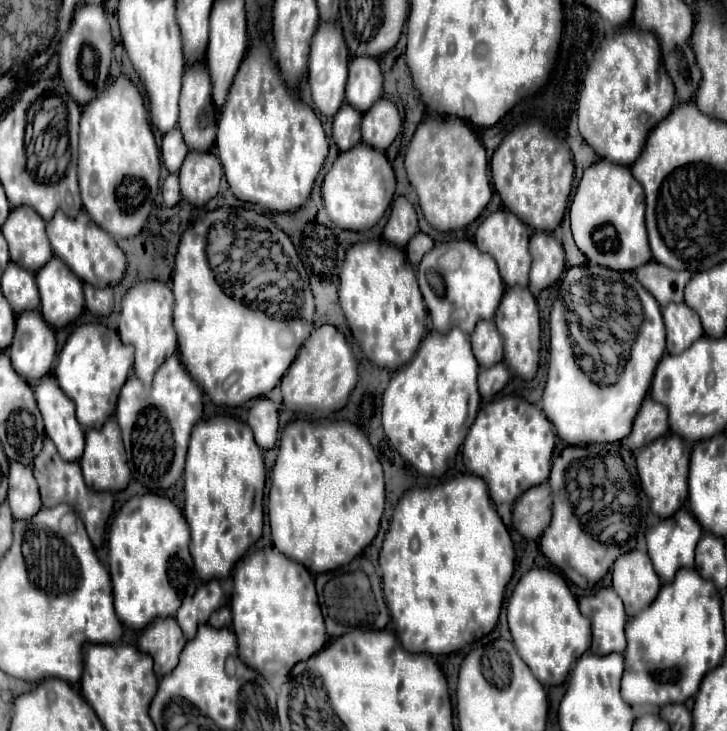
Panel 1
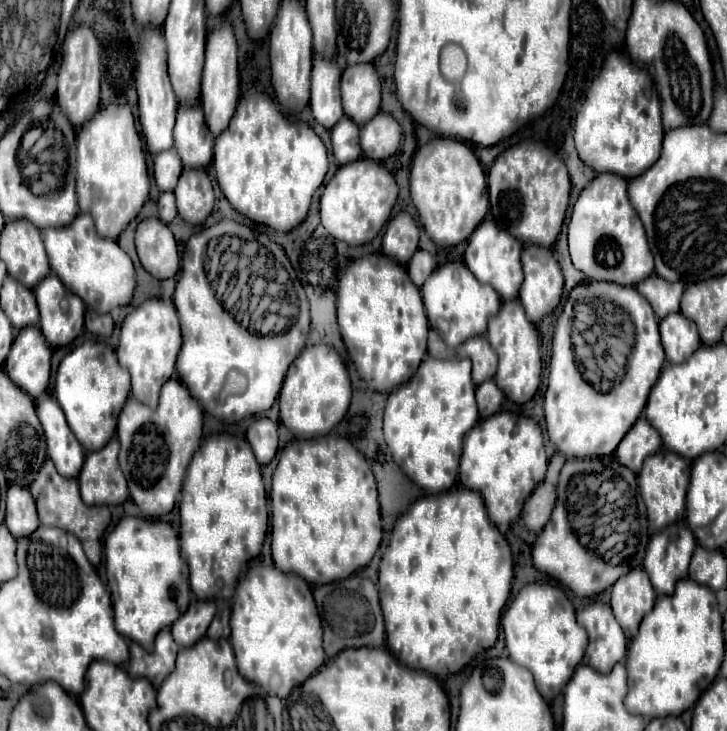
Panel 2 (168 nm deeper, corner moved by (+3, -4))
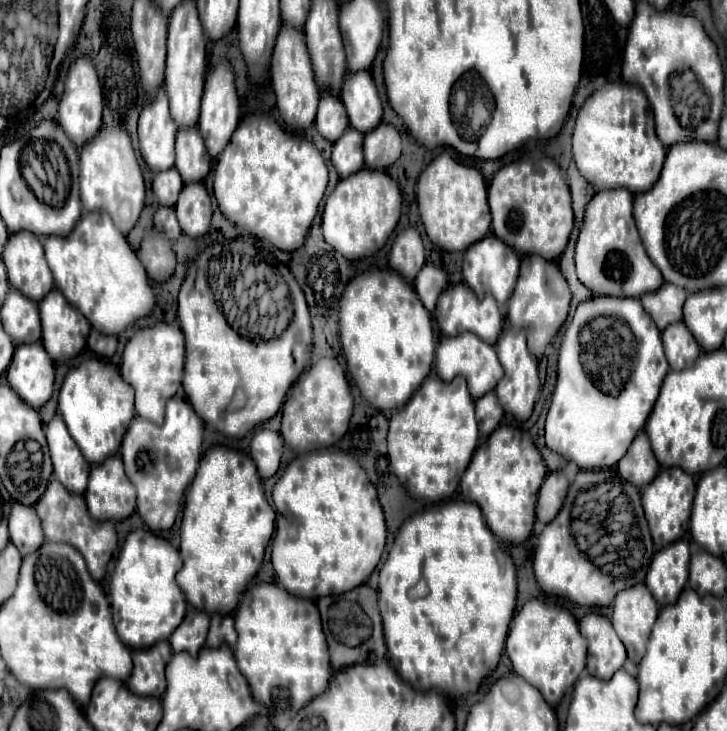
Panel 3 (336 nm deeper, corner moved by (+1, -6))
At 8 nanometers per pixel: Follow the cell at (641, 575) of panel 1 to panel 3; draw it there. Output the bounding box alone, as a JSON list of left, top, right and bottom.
[612,582,658,664]

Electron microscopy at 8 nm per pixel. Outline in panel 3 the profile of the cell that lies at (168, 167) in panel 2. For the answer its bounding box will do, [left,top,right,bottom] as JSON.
[152,166,184,206]

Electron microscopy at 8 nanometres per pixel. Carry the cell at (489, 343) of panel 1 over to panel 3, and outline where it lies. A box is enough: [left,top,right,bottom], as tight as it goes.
[436,332,504,400]

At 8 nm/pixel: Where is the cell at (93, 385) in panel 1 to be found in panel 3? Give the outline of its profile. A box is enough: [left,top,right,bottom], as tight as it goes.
[58,358,134,464]

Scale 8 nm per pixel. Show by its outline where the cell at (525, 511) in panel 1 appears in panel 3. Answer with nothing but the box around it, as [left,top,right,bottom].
[536,472,568,524]

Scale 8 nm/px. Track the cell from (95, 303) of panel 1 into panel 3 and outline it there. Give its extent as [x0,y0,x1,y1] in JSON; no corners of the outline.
[88,330,118,358]

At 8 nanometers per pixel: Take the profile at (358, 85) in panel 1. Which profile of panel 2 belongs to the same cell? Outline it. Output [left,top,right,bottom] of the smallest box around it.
[342,64,380,126]

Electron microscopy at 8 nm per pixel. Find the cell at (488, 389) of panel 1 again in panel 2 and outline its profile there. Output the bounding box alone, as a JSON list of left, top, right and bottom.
[476,380,502,420]

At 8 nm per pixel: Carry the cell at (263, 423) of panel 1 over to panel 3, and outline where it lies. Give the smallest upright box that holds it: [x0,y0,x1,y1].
[250,428,282,478]

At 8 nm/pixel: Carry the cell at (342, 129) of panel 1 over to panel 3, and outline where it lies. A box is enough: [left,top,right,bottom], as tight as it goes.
[332,126,364,178]

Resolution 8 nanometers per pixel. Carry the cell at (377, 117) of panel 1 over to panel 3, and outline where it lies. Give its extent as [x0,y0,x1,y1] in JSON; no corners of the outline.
[364,124,400,170]

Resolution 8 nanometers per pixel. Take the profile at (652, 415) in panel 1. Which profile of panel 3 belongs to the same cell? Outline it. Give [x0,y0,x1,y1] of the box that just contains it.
[618,430,660,486]

